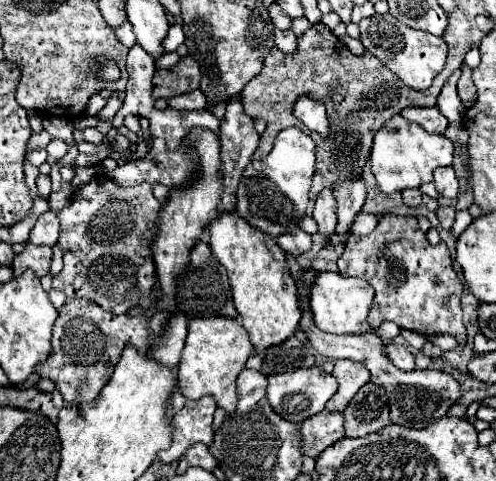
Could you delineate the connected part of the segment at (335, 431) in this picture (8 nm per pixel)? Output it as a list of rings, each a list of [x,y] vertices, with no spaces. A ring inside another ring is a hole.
[[[326,409],[314,415],[314,419],[306,419],[306,423],[302,423],[302,453],[316,459],[326,447],[344,437],[342,423],[342,413],[330,413]]]

